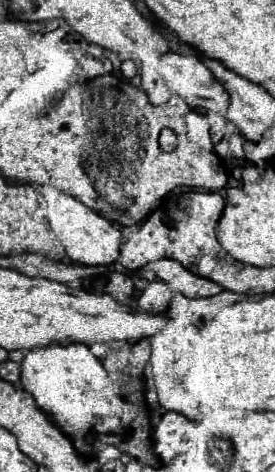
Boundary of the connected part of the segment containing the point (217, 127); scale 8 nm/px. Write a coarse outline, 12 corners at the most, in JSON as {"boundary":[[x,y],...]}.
{"boundary":[[207,113],[211,139],[219,143],[227,135],[227,121],[215,113]]}

